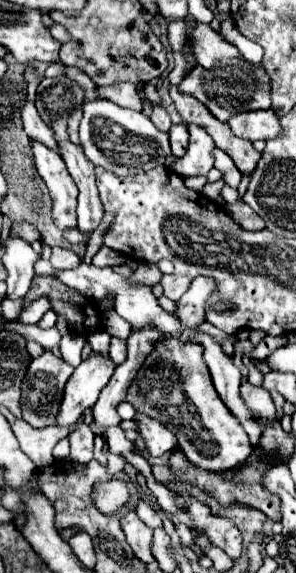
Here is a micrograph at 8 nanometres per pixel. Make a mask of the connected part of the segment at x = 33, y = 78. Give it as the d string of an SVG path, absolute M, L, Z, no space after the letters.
M27 68L24 72L24 77L28 81L27 94L28 98L35 103L37 96L37 86L42 81L38 72L33 68Z

